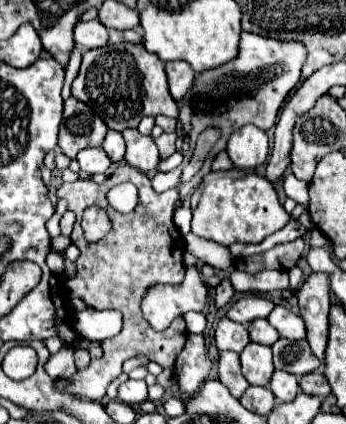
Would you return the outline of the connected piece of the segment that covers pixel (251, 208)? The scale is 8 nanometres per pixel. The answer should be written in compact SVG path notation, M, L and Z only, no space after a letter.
M226 170L226 172L210 172L204 176L202 184L194 190L192 194L192 232L200 238L218 242L222 246L234 244L232 240L238 240L242 244L258 244L272 232L284 228L290 222L290 214L280 206L278 196L274 186L264 178L254 172L244 172L244 170Z

